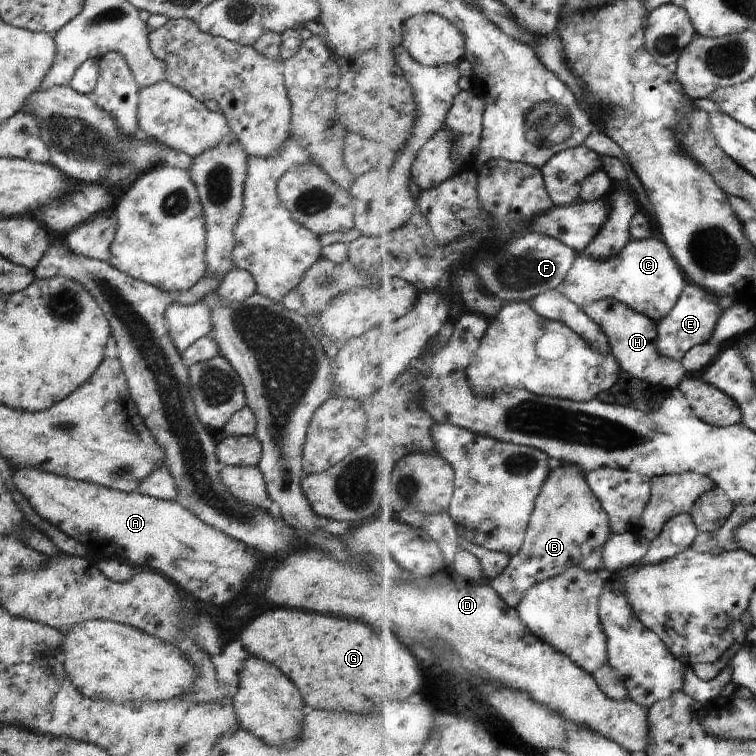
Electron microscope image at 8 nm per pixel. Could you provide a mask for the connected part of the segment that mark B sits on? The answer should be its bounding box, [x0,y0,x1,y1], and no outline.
[491,463,613,608]

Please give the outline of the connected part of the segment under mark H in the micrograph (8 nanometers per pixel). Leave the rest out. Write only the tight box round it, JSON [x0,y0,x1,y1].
[583,299,688,388]

